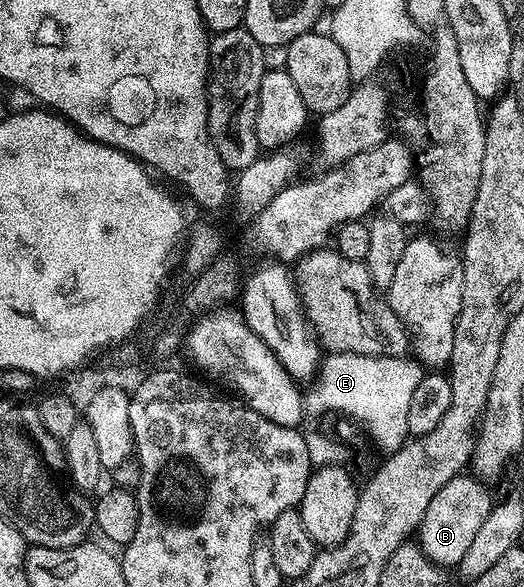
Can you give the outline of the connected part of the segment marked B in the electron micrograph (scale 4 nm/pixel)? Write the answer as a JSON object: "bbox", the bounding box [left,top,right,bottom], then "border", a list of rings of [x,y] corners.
{"bbox":[419,473,495,569],"border":[[[462,473],[451,477],[451,481],[447,481],[439,493],[435,493],[431,505],[427,505],[427,513],[423,513],[419,528],[419,546],[422,554],[434,565],[442,569],[453,569],[459,561],[463,561],[463,553],[467,553],[471,541],[475,541],[479,525],[483,525],[495,506],[495,500],[484,487],[472,474]]]}

